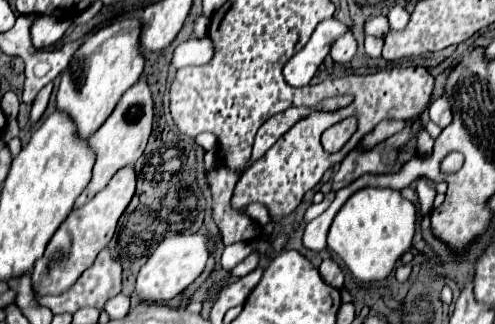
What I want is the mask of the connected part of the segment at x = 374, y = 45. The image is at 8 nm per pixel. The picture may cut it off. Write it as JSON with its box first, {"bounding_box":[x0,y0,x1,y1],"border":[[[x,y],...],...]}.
{"bounding_box":[365,35,383,58],"border":[[[368,35],[367,45],[365,45],[365,49],[368,51],[366,52],[367,55],[369,55],[372,58],[381,57],[383,44],[383,39]]]}

